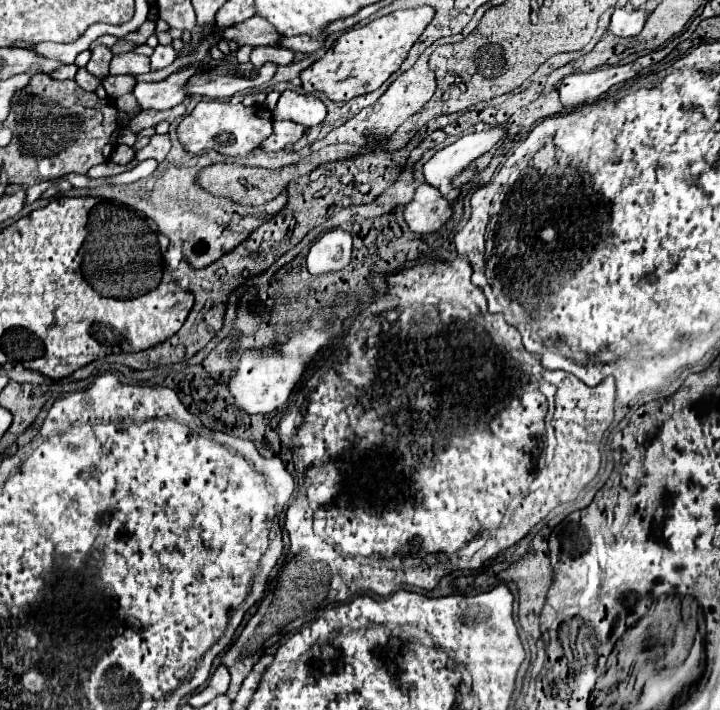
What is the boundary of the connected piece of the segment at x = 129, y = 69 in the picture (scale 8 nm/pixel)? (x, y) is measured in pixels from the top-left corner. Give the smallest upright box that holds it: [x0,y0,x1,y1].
[110,53,150,75]

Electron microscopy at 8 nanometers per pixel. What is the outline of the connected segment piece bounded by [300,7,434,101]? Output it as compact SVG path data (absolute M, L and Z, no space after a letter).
M416 7L394 11L390 15L374 19L364 27L344 31L338 37L336 45L330 51L326 51L322 59L314 61L308 69L300 73L304 91L320 91L332 101L348 101L352 97L376 91L402 65L410 47L418 41L418 37L422 35L432 17L432 7Z

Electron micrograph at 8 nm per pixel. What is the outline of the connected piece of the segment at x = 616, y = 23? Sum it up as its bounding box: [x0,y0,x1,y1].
[608,7,646,37]

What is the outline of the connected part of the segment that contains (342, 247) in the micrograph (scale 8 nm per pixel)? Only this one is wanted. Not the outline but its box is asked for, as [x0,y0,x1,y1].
[306,229,352,275]

